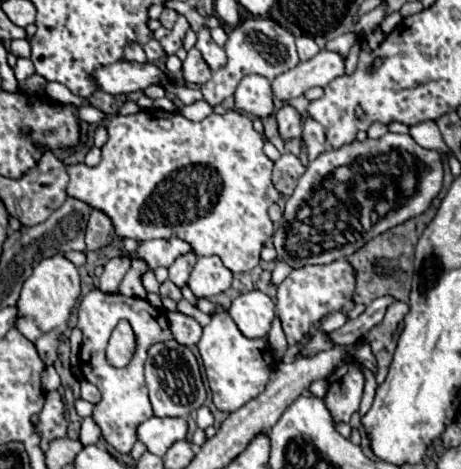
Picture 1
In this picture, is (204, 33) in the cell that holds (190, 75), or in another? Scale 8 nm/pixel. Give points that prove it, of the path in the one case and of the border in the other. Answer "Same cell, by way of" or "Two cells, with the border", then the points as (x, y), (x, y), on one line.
Two cells, with the border (194, 47), (198, 49), (198, 51), (200, 51), (202, 57), (204, 58), (204, 61), (206, 61), (206, 63), (209, 65), (209, 68), (213, 72)

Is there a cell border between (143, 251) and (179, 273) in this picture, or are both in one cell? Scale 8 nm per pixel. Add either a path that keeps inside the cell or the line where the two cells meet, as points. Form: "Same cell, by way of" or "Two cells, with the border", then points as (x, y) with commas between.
Two cells, with the border (168, 268), (170, 267), (170, 265), (172, 265), (174, 261), (176, 261), (177, 258), (183, 257), (185, 254), (193, 252)

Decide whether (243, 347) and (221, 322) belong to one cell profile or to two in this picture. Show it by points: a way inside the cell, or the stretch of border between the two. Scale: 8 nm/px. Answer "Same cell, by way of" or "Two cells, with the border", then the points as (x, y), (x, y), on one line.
Same cell, by way of (233, 355)

